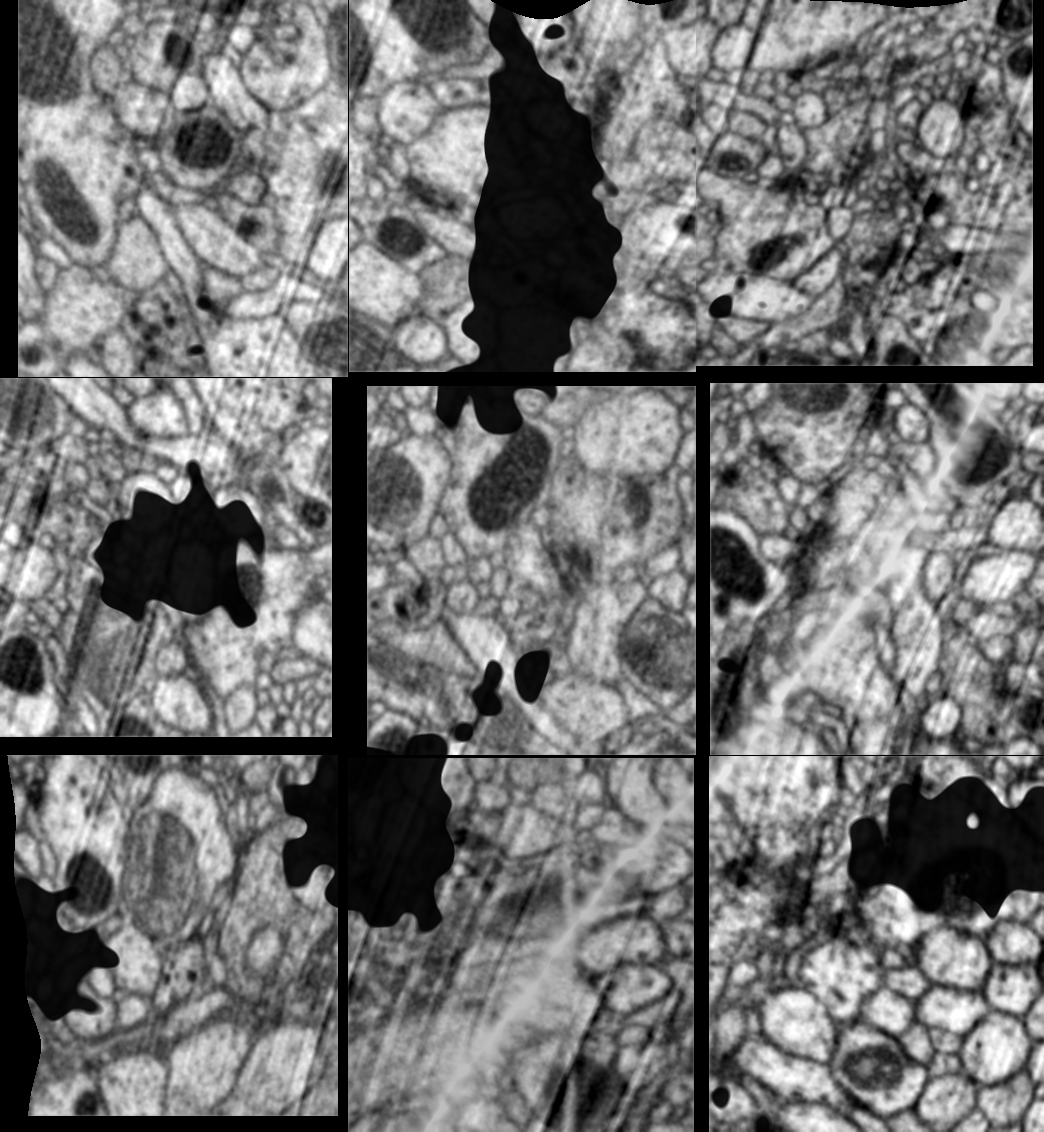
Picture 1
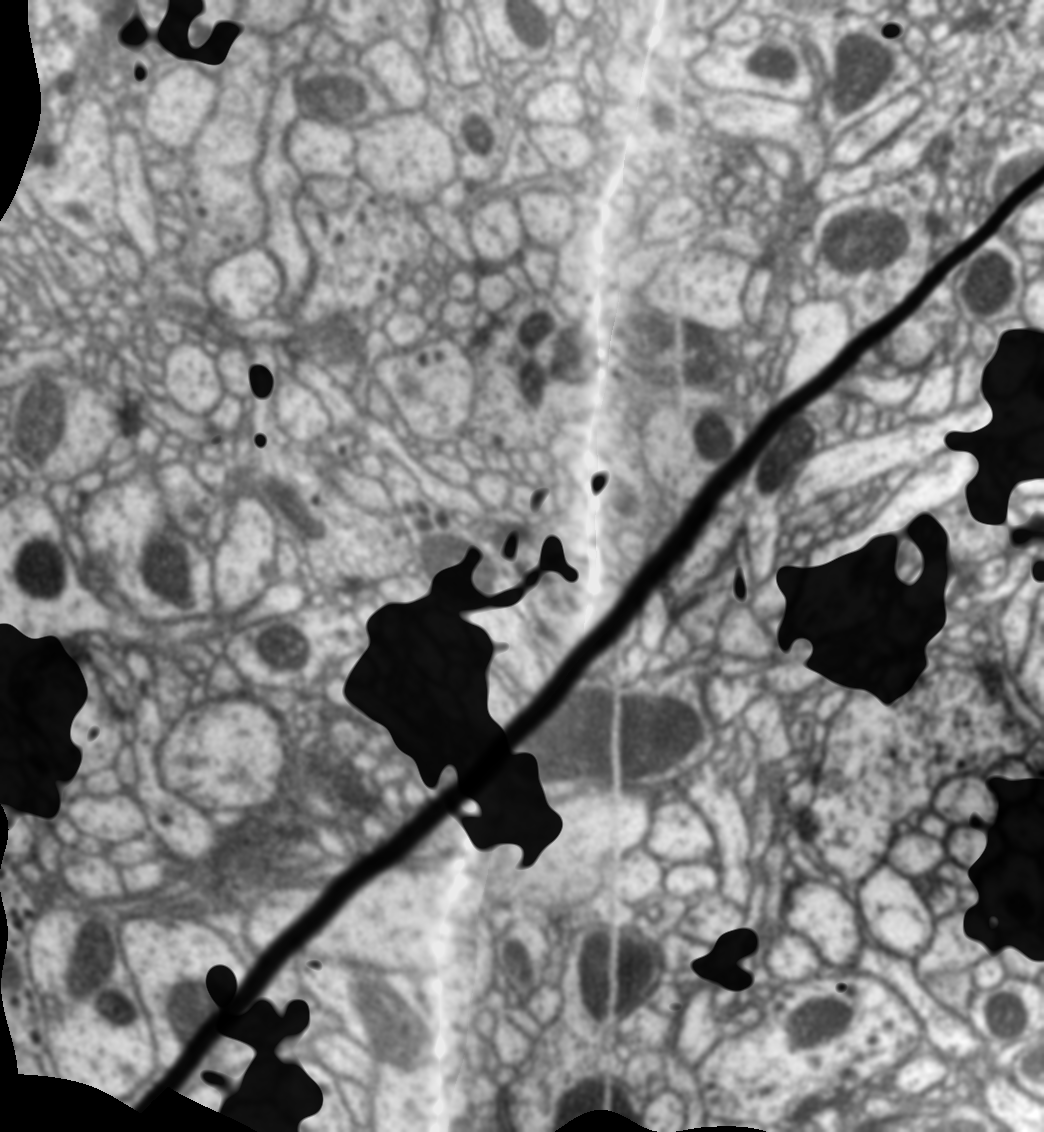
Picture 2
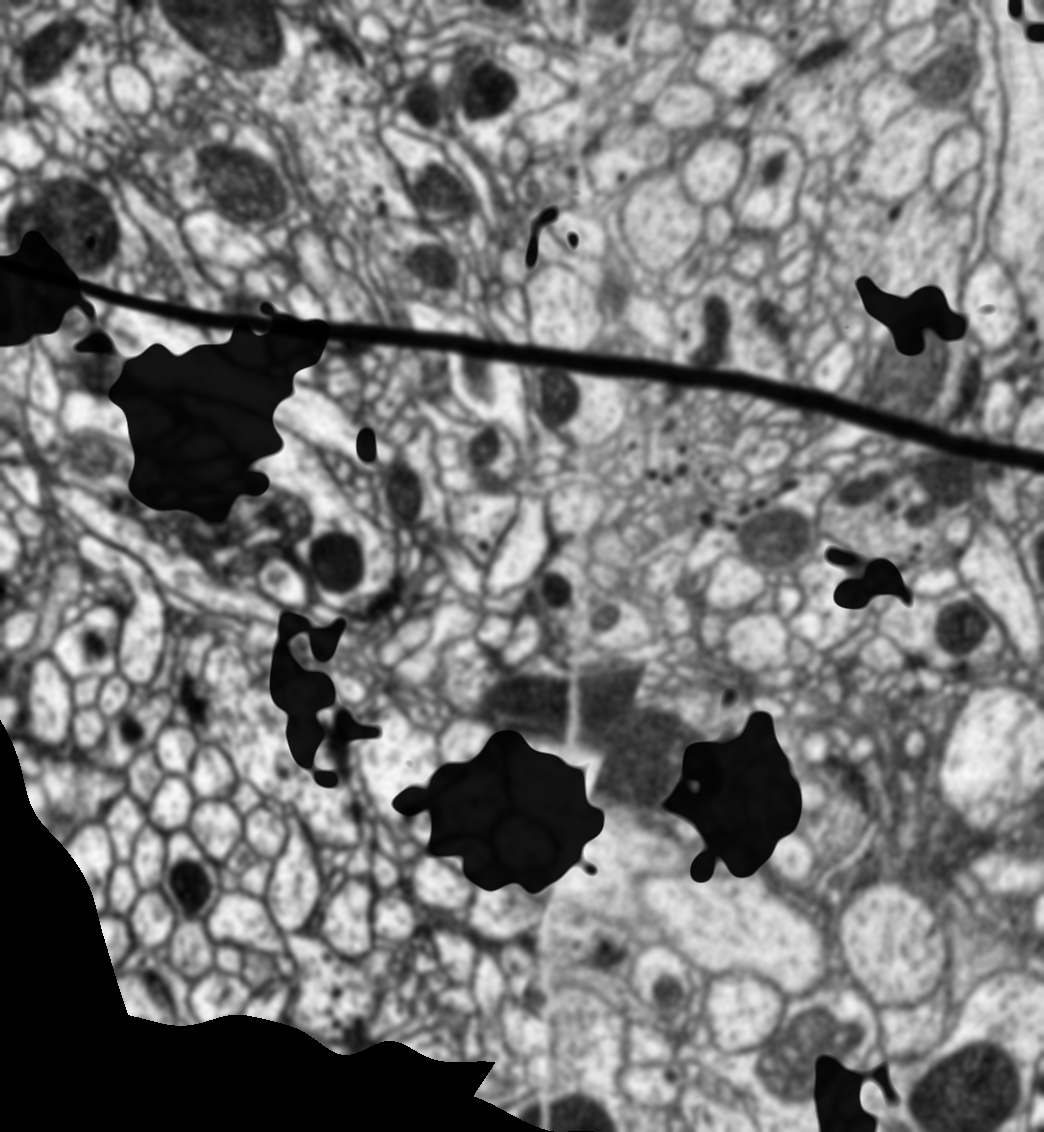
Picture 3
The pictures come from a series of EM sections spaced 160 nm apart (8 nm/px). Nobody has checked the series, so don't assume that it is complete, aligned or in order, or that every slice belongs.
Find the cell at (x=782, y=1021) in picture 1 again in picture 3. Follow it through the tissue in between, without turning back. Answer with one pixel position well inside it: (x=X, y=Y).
(x=344, y=921)

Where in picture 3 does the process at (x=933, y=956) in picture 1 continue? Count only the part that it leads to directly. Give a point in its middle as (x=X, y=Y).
(x=209, y=774)

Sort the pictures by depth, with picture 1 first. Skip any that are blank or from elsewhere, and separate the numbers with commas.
1, 2, 3

